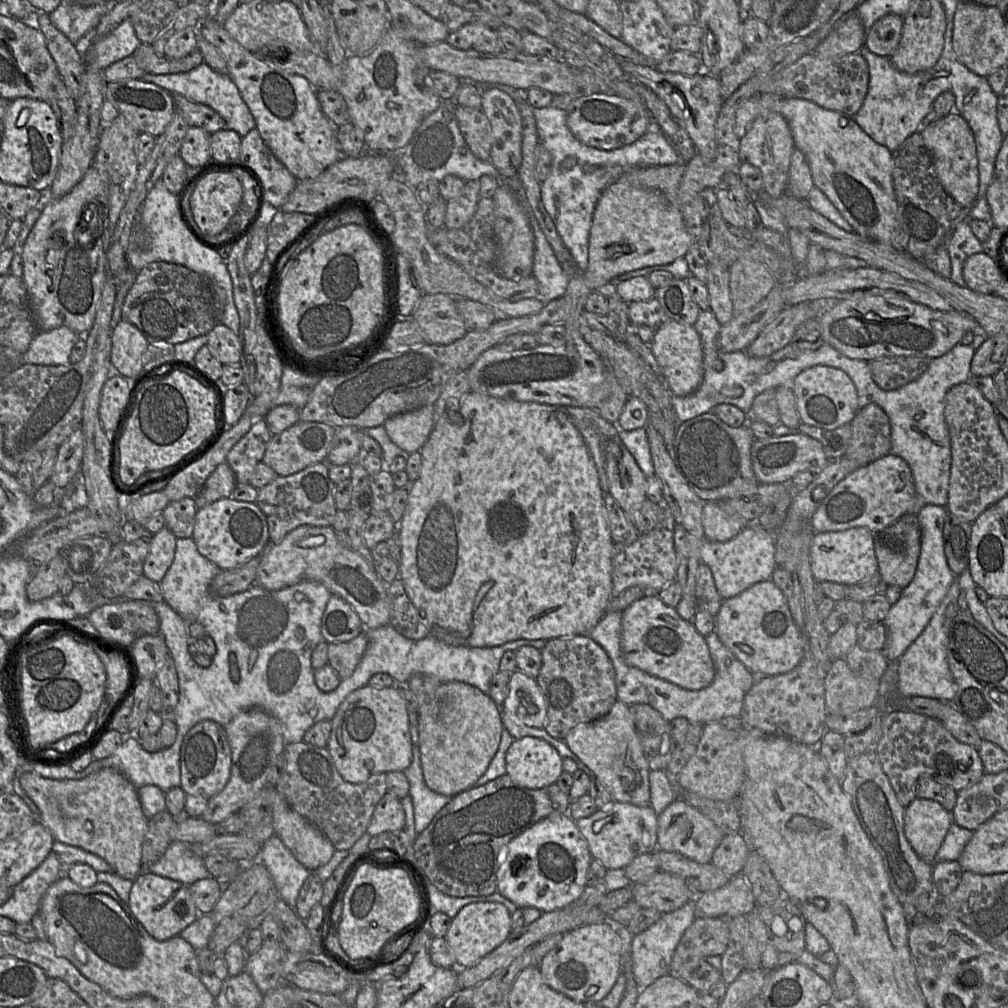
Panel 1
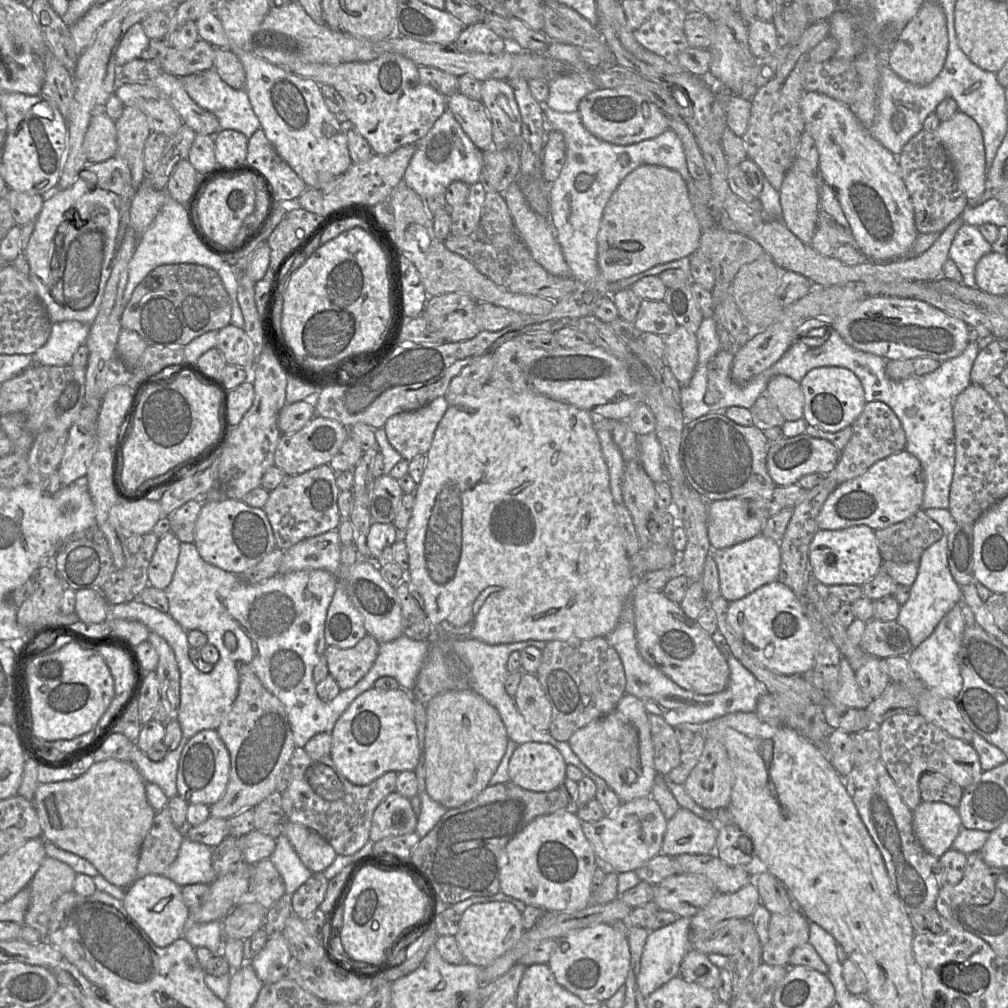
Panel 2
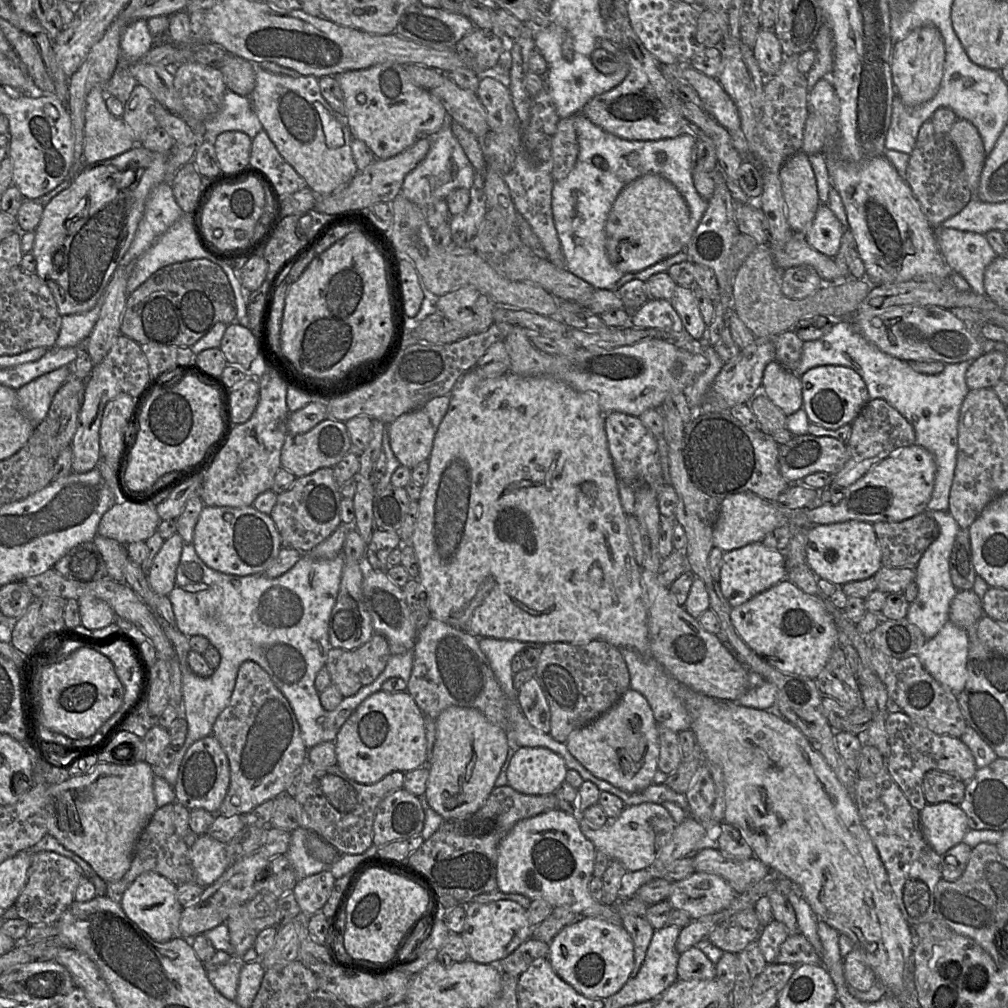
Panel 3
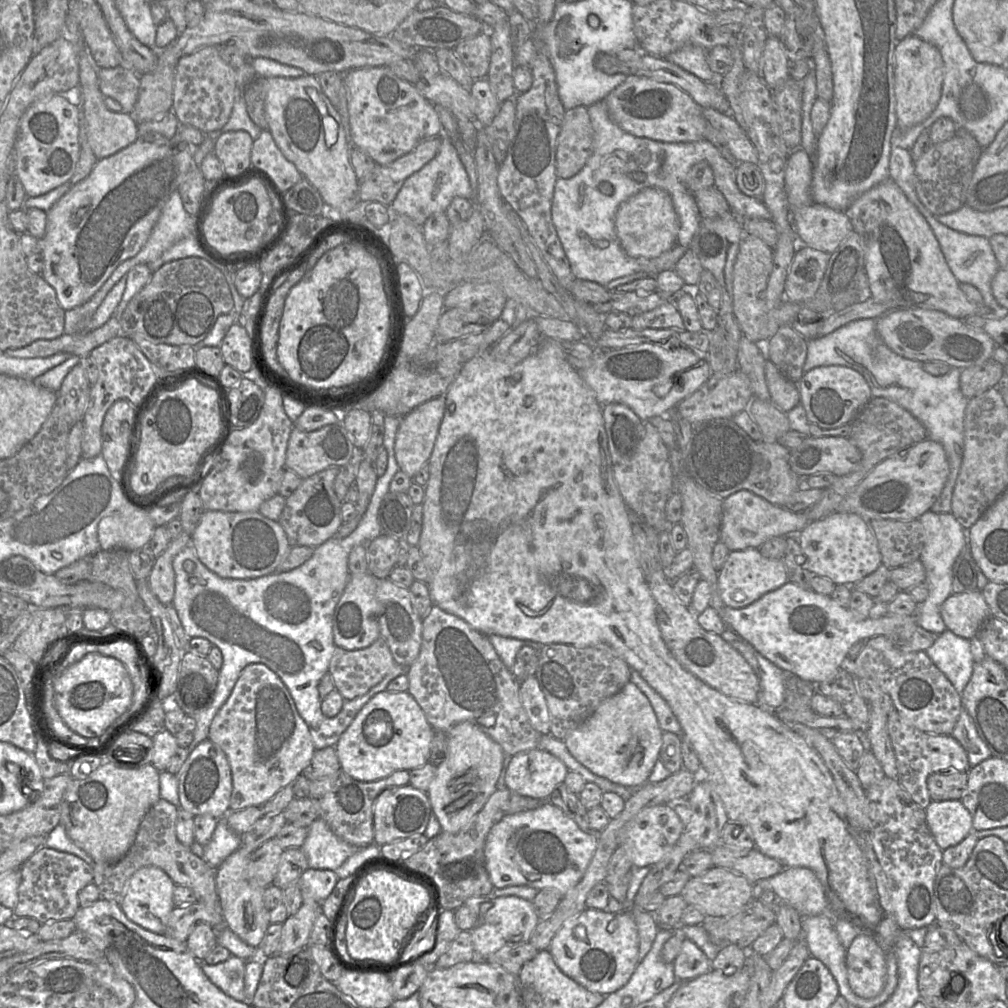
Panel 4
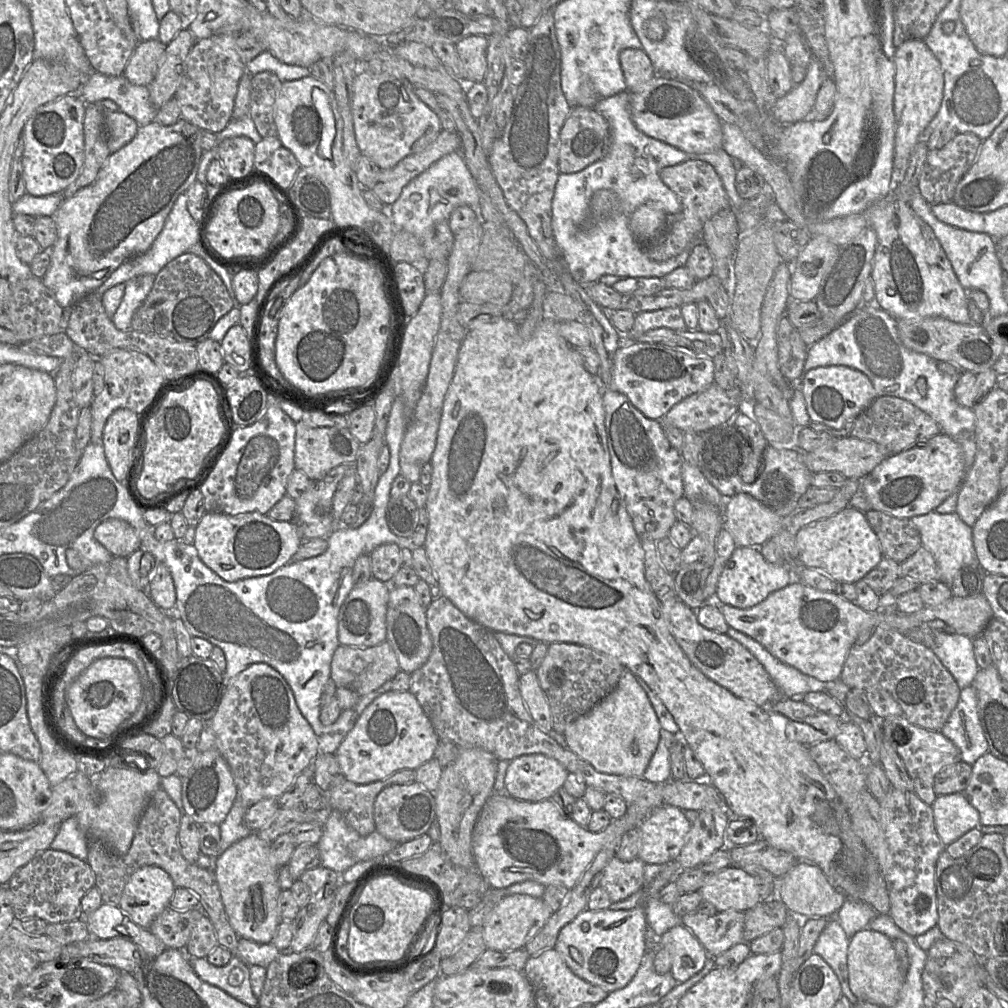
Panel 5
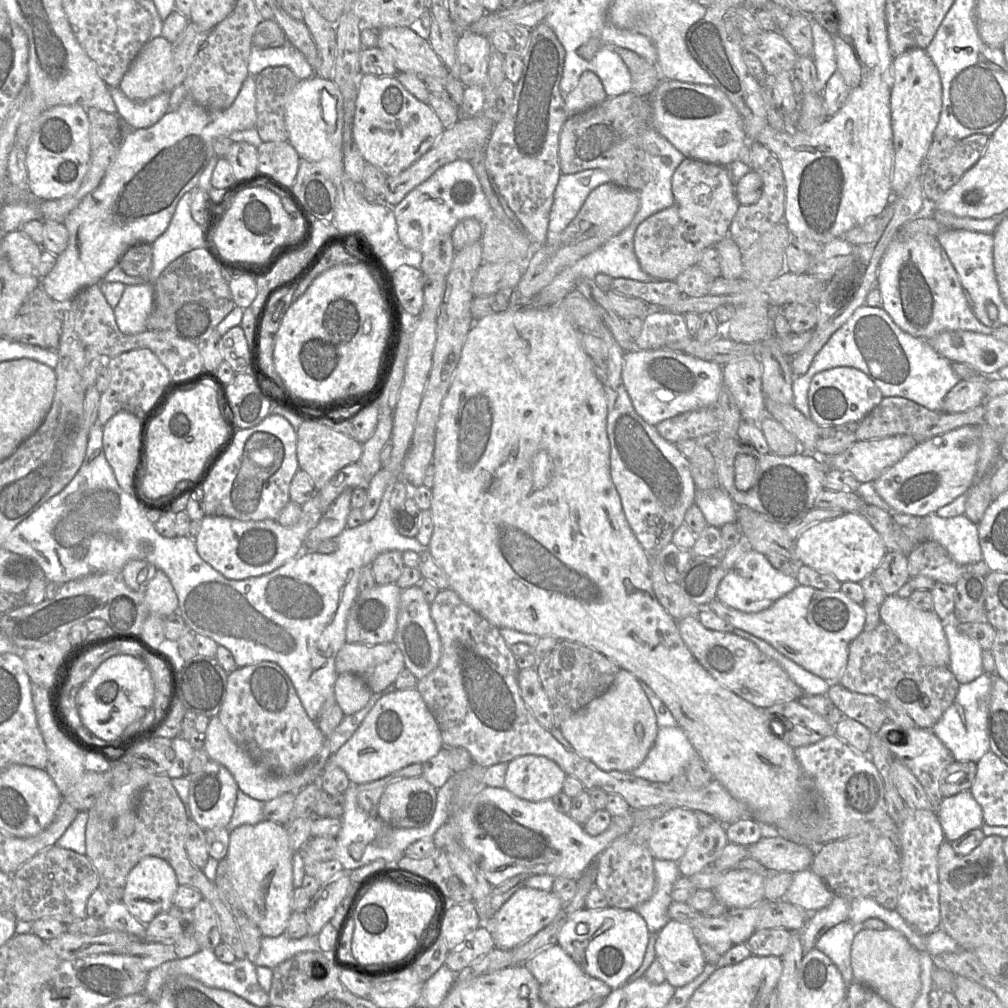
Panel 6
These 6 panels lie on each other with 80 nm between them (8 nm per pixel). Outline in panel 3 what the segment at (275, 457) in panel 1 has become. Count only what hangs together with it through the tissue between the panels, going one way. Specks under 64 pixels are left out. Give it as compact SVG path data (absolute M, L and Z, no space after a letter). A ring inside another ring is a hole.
M326 418L302 434L287 434L281 449L281 466L296 478L309 475L320 468L334 467L351 450L351 440L345 422Z

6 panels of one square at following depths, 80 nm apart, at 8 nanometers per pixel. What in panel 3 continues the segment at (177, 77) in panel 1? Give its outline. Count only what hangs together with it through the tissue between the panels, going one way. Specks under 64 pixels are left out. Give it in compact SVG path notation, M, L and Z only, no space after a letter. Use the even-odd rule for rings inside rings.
M227 89L221 110L213 118L204 120L204 130L207 139L213 139L224 131L241 131L253 139L263 126L250 97Z

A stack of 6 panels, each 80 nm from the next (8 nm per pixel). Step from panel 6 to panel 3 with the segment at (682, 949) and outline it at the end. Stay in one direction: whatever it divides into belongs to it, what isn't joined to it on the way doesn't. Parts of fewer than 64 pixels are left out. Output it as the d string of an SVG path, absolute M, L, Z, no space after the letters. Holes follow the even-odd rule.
M696 946L682 953L677 965L678 980L713 980L716 978L715 965Z

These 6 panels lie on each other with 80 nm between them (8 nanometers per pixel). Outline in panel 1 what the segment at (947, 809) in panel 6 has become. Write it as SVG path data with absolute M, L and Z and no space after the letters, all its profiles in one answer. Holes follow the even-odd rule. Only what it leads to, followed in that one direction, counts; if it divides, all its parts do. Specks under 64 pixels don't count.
M916 797L904 811L904 833L923 861L933 864L950 825L951 813L937 801Z

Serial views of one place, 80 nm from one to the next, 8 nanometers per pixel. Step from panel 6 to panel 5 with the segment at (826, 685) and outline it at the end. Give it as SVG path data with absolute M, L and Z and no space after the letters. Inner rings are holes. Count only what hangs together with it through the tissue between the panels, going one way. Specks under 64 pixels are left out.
M731 627L726 634L743 645L763 665L777 686L781 698L802 698L809 692L826 690L829 682L819 681L781 662L751 637Z

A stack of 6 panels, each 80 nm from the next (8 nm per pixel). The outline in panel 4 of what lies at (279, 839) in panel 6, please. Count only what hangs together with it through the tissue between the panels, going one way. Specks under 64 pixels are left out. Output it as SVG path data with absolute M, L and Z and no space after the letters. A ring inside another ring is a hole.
M240 847L228 856L216 869L216 887L225 926L248 945L258 947L271 923L263 901L265 888L255 887L247 879L247 865L251 853Z

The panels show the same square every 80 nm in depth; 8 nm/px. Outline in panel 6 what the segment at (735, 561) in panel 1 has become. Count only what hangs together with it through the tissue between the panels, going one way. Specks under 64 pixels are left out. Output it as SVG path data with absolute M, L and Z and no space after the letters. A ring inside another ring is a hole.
M752 549L741 557L723 577L716 592L716 600L741 612L756 613L769 608L798 585L793 576L776 570L764 554Z

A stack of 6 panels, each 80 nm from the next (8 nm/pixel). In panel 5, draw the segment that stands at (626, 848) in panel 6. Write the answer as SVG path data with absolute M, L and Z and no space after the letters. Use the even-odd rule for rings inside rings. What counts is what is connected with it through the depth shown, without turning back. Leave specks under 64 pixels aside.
M614 856L606 865L600 881L610 900L619 902L644 887L645 863L638 857L625 862Z

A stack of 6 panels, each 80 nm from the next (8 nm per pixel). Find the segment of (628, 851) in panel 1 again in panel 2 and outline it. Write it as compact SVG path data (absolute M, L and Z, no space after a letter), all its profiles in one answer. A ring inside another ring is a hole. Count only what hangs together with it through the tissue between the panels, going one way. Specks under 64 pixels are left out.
M650 796L622 801L612 814L598 821L581 823L582 831L592 844L598 862L617 873L635 871L661 852L667 828L660 806Z

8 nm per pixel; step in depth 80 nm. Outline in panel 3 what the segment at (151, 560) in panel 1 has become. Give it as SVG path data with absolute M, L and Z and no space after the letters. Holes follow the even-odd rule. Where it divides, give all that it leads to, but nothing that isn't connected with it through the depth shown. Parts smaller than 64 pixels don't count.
M175 533L164 540L162 547L154 557L147 572L147 579L156 594L167 596L174 588L176 569L184 544L182 537Z

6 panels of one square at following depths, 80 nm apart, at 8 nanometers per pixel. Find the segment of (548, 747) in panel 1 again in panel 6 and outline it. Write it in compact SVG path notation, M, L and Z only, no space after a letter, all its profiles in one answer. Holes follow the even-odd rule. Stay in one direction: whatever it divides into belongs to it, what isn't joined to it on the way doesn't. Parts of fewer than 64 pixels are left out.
M523 755L507 764L504 788L520 799L539 802L562 791L567 775L544 756Z

